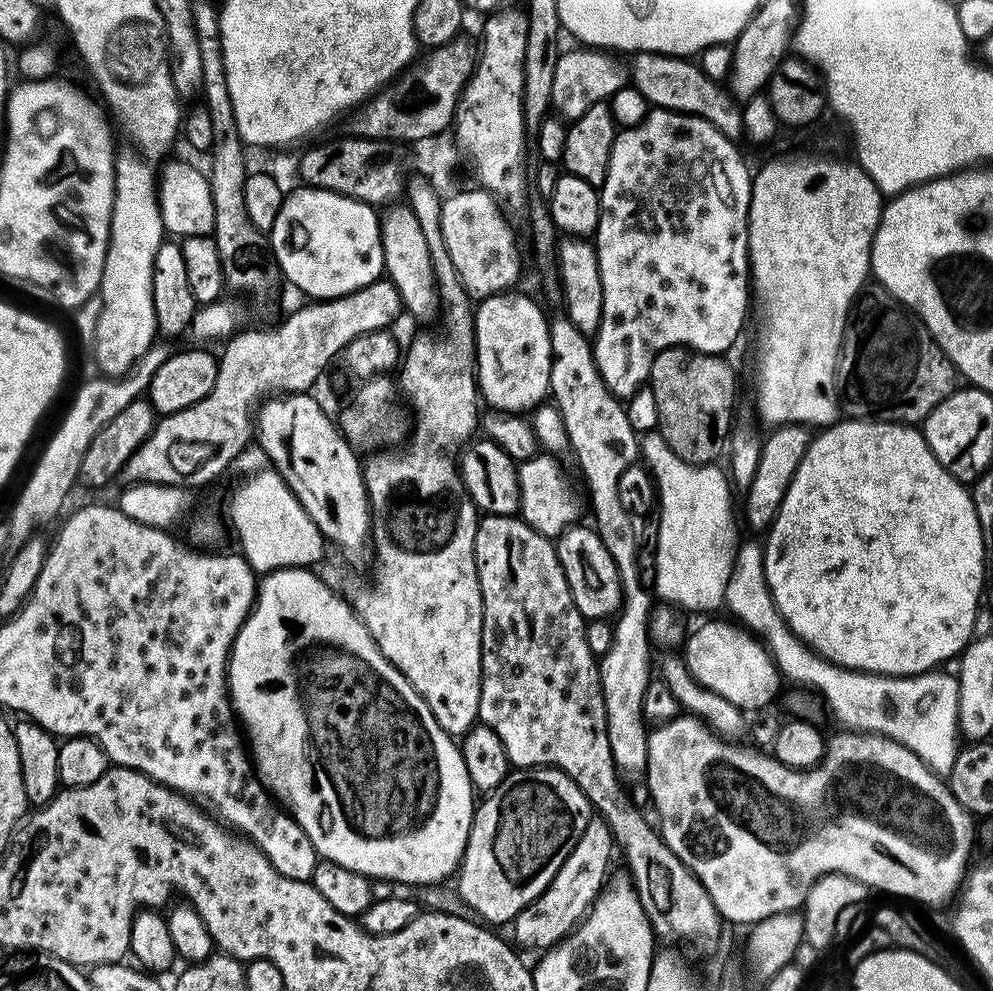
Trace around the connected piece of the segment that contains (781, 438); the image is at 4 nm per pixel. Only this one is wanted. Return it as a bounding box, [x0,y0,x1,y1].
[743,424,814,530]

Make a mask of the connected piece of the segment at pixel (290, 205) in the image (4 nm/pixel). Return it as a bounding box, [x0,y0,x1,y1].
[270,186,385,301]

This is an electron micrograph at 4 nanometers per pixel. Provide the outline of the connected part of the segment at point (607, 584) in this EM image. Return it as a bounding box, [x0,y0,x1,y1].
[555,526,624,621]

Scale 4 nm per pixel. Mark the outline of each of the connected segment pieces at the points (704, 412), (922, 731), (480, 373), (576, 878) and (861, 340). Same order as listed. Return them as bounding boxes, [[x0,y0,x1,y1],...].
[[648,346,736,465],[723,543,962,777],[474,290,551,414],[510,818,614,949],[836,287,957,425]]

